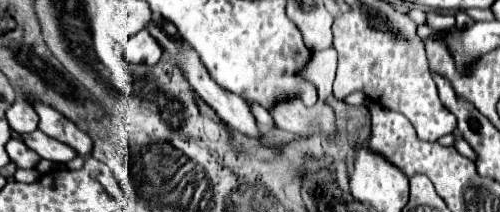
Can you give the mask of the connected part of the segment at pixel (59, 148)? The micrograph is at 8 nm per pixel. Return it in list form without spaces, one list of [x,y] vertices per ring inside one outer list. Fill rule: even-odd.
[[[33,131],[23,135],[23,143],[33,149],[39,157],[55,161],[55,163],[67,163],[71,159],[75,159],[75,151],[71,147],[67,147],[67,143],[59,143],[55,139],[51,139],[49,135],[45,135],[43,131]]]

